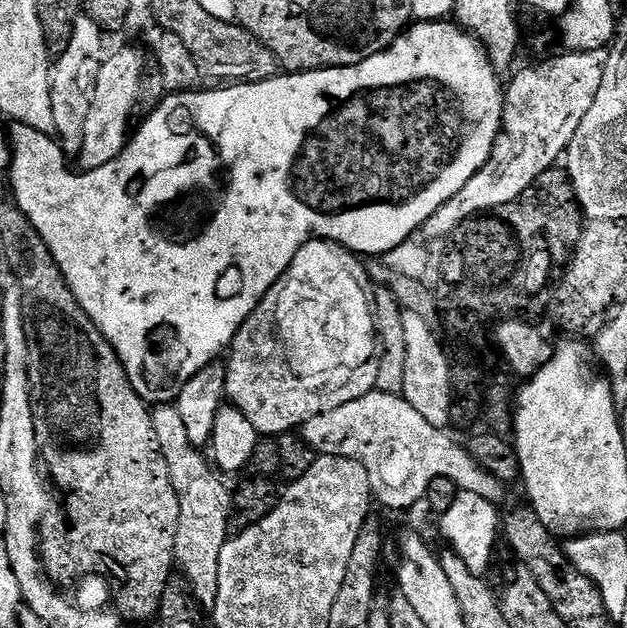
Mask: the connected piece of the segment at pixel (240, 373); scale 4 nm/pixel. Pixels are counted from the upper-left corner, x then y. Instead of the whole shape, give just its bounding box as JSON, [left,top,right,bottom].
[225,277,366,438]

